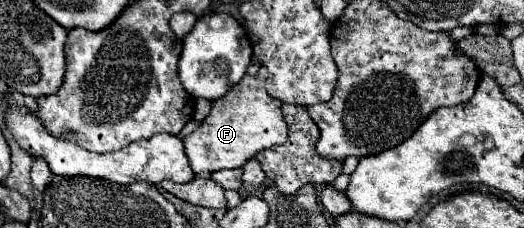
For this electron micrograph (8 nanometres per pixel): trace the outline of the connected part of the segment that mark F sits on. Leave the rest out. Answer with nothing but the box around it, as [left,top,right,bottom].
[184,65,288,175]

